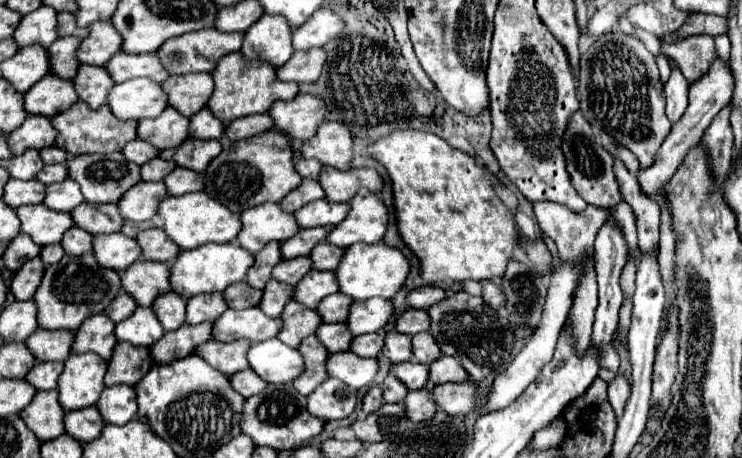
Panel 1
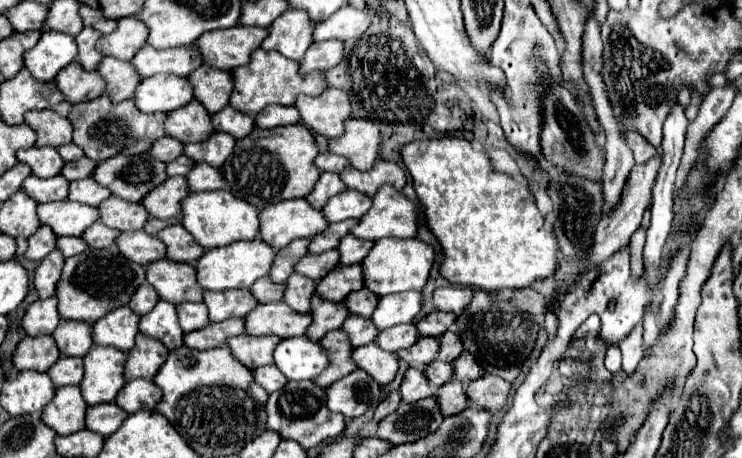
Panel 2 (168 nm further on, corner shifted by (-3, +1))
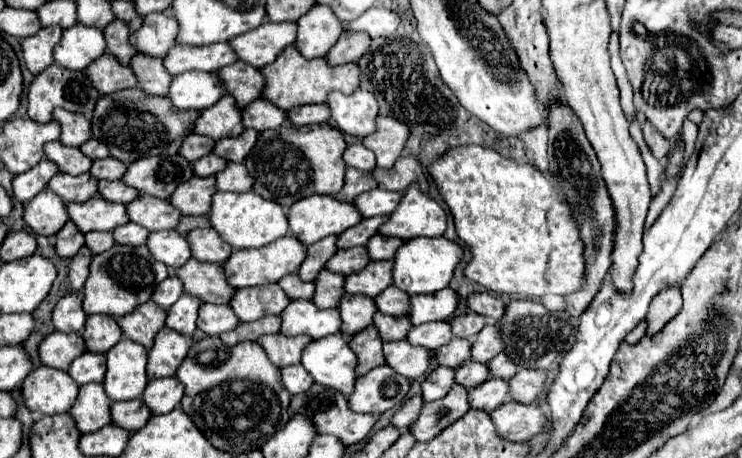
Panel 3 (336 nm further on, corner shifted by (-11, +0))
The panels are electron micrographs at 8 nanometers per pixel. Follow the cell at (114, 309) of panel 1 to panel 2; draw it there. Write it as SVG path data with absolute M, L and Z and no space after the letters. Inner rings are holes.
M141 285L141 287L135 291L135 295L131 297L129 307L131 307L133 313L137 313L137 315L145 315L145 313L149 313L149 311L155 307L157 301L159 301L157 293L151 291L149 285Z

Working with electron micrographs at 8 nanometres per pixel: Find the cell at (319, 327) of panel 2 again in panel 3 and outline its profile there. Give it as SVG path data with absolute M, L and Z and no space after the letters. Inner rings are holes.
M345 294L339 304L339 312L343 318L343 334L357 334L363 328L373 324L373 316L377 312L375 300L363 294Z

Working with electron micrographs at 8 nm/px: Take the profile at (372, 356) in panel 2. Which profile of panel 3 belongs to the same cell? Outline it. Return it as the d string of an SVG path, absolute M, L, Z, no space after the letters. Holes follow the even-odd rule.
M407 340L385 344L387 364L411 380L417 380L419 376L423 376L429 370L431 358L433 358L431 350L421 348L421 346L413 346Z

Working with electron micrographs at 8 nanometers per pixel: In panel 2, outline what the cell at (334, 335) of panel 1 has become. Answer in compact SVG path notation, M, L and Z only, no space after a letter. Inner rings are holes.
M347 317L345 323L341 325L341 331L347 335L347 339L353 347L373 343L379 333L375 329L375 325L371 325L371 319L363 319L363 317Z

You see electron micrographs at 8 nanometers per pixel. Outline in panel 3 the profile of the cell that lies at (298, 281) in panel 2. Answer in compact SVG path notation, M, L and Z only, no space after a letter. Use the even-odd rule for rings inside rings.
M323 270L323 274L319 274L319 278L315 280L317 290L315 290L313 302L319 308L337 308L341 296L345 292L343 284L345 284L345 276L343 274L335 274L331 270Z

